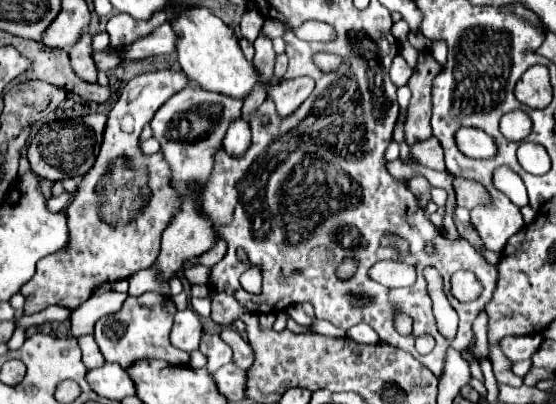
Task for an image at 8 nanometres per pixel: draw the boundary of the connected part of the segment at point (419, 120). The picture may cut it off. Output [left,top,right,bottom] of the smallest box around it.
[404,54,440,148]

